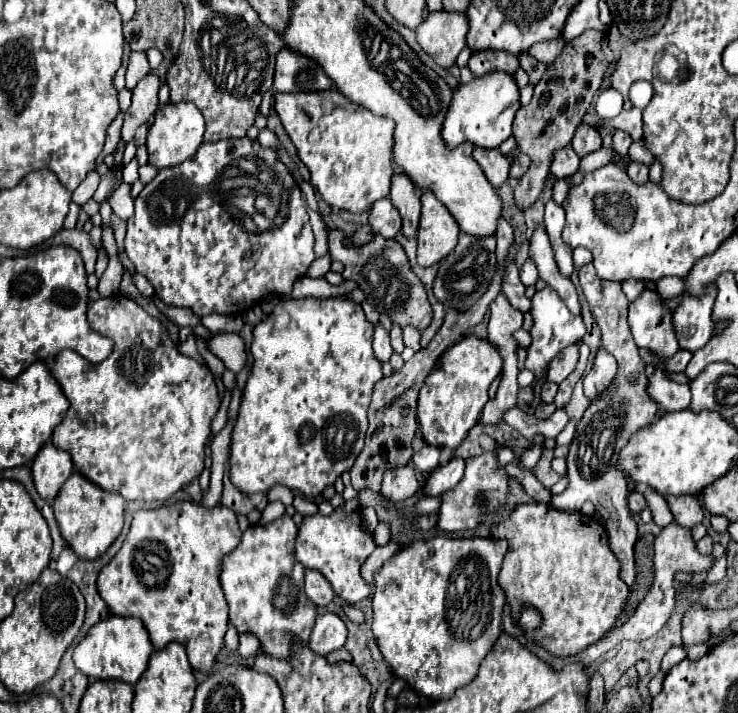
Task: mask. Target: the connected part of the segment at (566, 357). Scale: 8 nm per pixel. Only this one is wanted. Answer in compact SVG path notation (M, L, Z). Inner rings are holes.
M570 345L564 351L560 351L558 357L552 359L546 377L552 383L562 383L576 369L576 365L578 365L578 345Z

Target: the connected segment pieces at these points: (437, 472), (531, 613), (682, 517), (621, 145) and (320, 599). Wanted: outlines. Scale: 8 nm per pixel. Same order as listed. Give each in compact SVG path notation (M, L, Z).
M450 459L446 465L438 465L426 479L424 491L428 495L440 495L444 491L454 489L464 475L464 461L462 459Z
M522 607L522 611L520 611L520 623L522 623L524 627L536 629L536 627L542 623L542 619L540 619L540 615L538 615L532 607Z
M666 495L666 503L674 515L674 521L680 525L680 527L686 527L686 529L692 529L694 525L702 523L702 517L704 517L704 511L698 503L698 499L694 495L680 495L680 497L674 497L674 495Z
M616 131L614 133L614 141L612 141L614 151L620 151L620 155L626 155L630 145L632 145L632 139L630 139L628 133L624 133L624 131Z
M306 571L304 591L316 607L326 607L334 599L334 591L330 591L330 583L326 583L326 579L322 579L322 575L318 575L316 571Z

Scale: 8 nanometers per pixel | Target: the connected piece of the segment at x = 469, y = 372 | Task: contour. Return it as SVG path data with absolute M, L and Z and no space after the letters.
M466 335L442 353L418 397L418 423L428 445L440 449L456 449L468 431L478 423L484 405L488 403L488 389L502 373L502 355L488 339Z

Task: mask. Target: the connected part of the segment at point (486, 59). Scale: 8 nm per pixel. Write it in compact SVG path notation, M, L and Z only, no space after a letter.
M474 51L468 59L468 69L474 77L482 77L492 71L514 73L518 69L518 57L508 51Z

